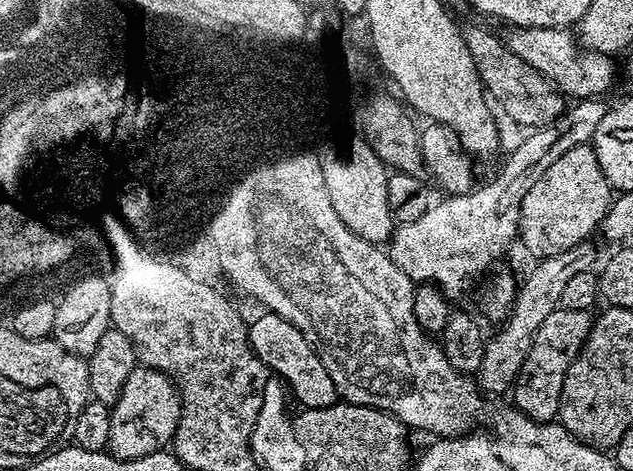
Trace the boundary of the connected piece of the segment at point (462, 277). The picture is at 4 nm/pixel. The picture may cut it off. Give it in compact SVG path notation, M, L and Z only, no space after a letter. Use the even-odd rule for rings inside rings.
M600 96L579 99L553 122L529 129L525 133L528 135L509 152L500 171L485 186L477 185L464 194L441 197L441 202L433 201L422 216L399 223L386 246L394 264L398 264L413 283L431 283L452 300L463 290L470 289L472 281L479 274L487 275L488 266L494 265L507 252L508 245L517 241L522 200L538 171L558 160L569 146L591 143L594 128L598 128L602 116L610 109L609 103L604 101Z

